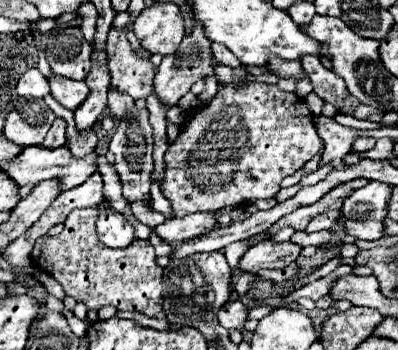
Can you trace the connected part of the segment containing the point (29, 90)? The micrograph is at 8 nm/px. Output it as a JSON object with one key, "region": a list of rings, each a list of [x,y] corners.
{"region":[[[30,68],[22,74],[22,78],[16,84],[18,96],[30,96],[30,98],[44,98],[48,90],[48,80],[40,74],[38,68]]]}

